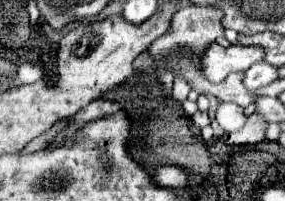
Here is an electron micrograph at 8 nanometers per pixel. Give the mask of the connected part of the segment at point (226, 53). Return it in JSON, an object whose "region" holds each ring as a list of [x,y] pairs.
{"region":[[[211,42],[205,48],[203,60],[201,60],[201,72],[205,80],[211,84],[223,82],[233,72],[245,72],[251,64],[261,62],[263,52],[259,46],[239,46],[231,44],[229,48],[219,46],[217,42]]]}

